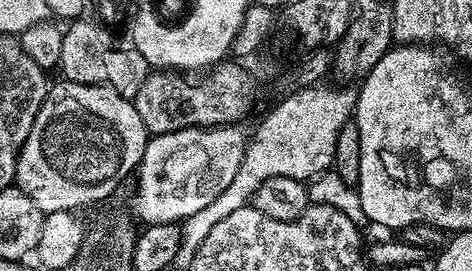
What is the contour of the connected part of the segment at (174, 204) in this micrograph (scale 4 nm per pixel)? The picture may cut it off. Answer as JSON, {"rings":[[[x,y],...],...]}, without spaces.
{"rings":[[[227,123],[217,127],[189,127],[151,135],[139,162],[139,184],[131,207],[140,224],[178,223],[205,209],[224,191],[237,173],[245,157],[249,131],[243,125]]]}

